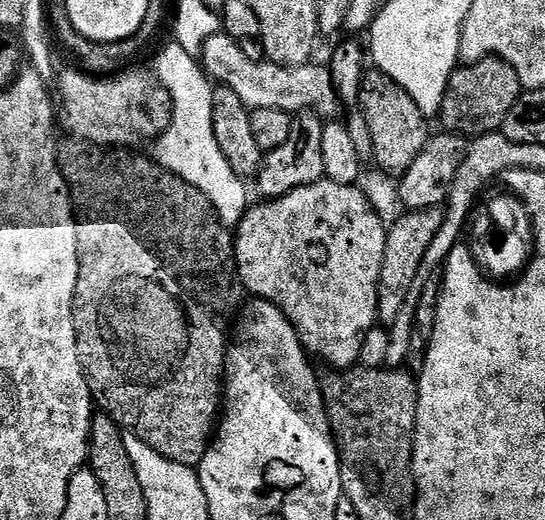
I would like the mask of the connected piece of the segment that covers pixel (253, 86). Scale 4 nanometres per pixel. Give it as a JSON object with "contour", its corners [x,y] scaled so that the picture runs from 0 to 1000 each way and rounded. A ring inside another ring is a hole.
{"contour":[[[406,60],[382,73],[372,92],[371,131],[391,158],[422,167],[422,175],[429,175],[437,183],[437,190],[444,190],[444,198],[455,212],[479,210],[481,206],[510,206],[510,213],[525,213],[538,221],[549,221],[560,213],[571,213],[582,221],[596,221],[594,217],[609,217],[620,204],[620,185],[617,169],[609,158],[609,135],[596,129],[594,133],[582,121],[567,121],[561,125],[506,125],[501,117],[490,113],[475,113],[455,110],[455,102],[446,85],[431,79],[429,73],[418,69],[417,63]]]}

